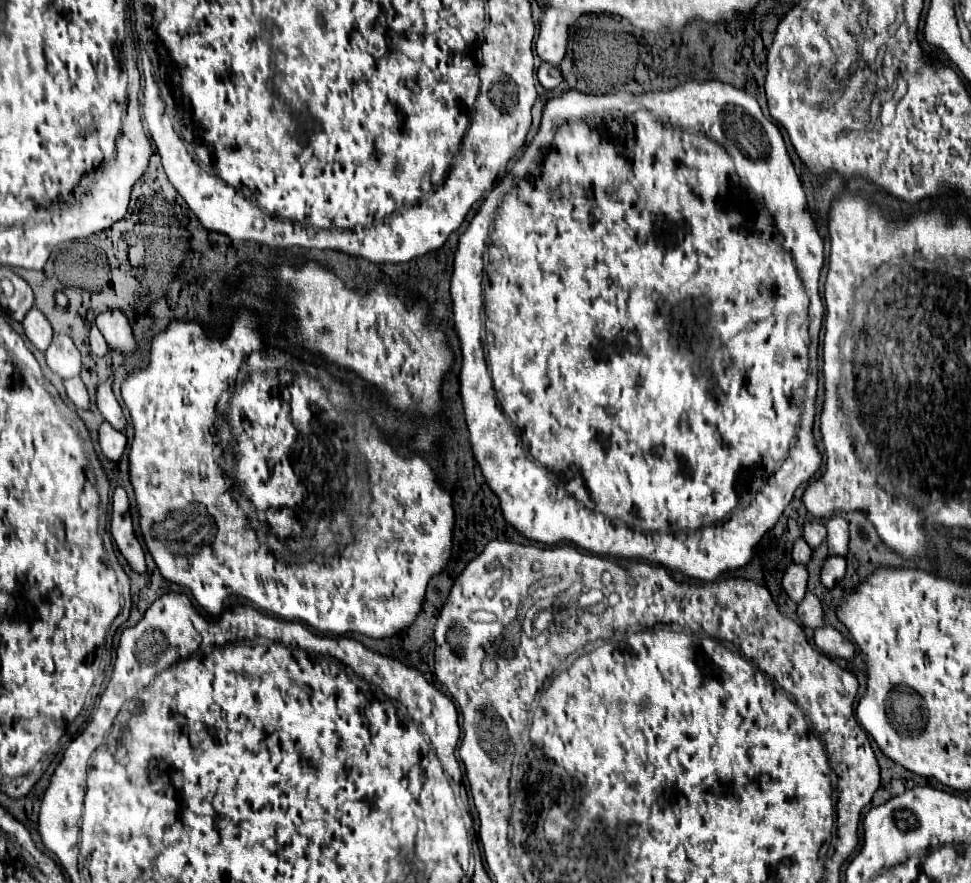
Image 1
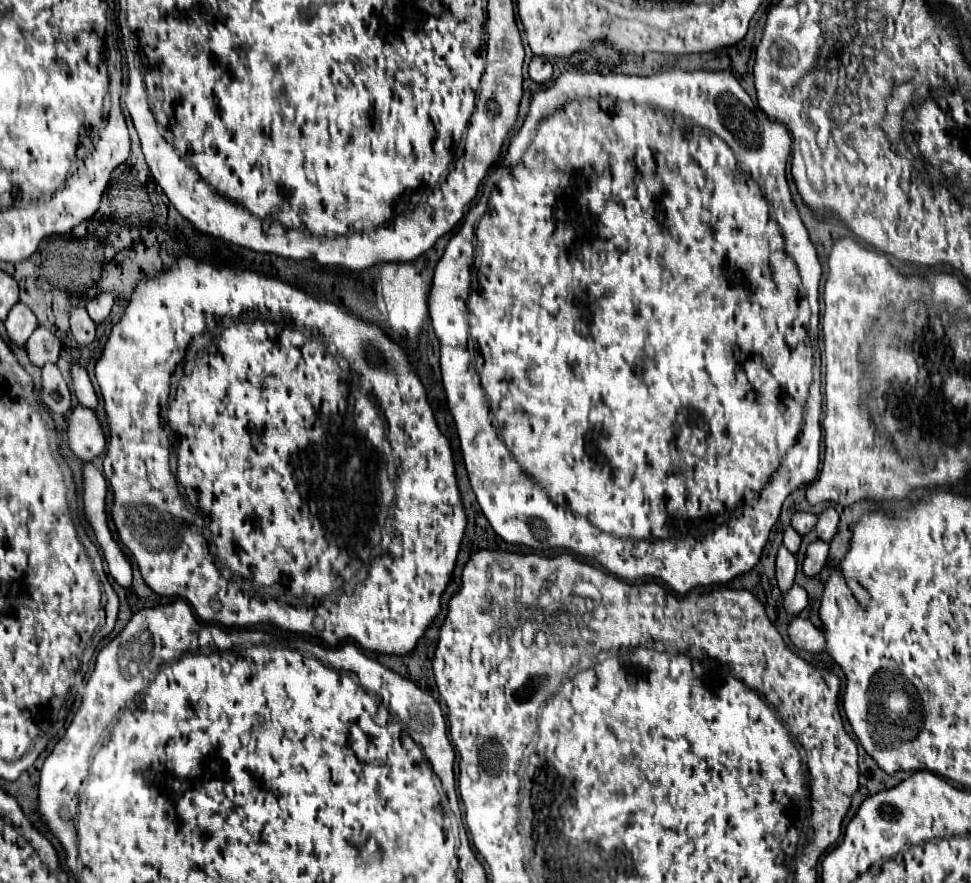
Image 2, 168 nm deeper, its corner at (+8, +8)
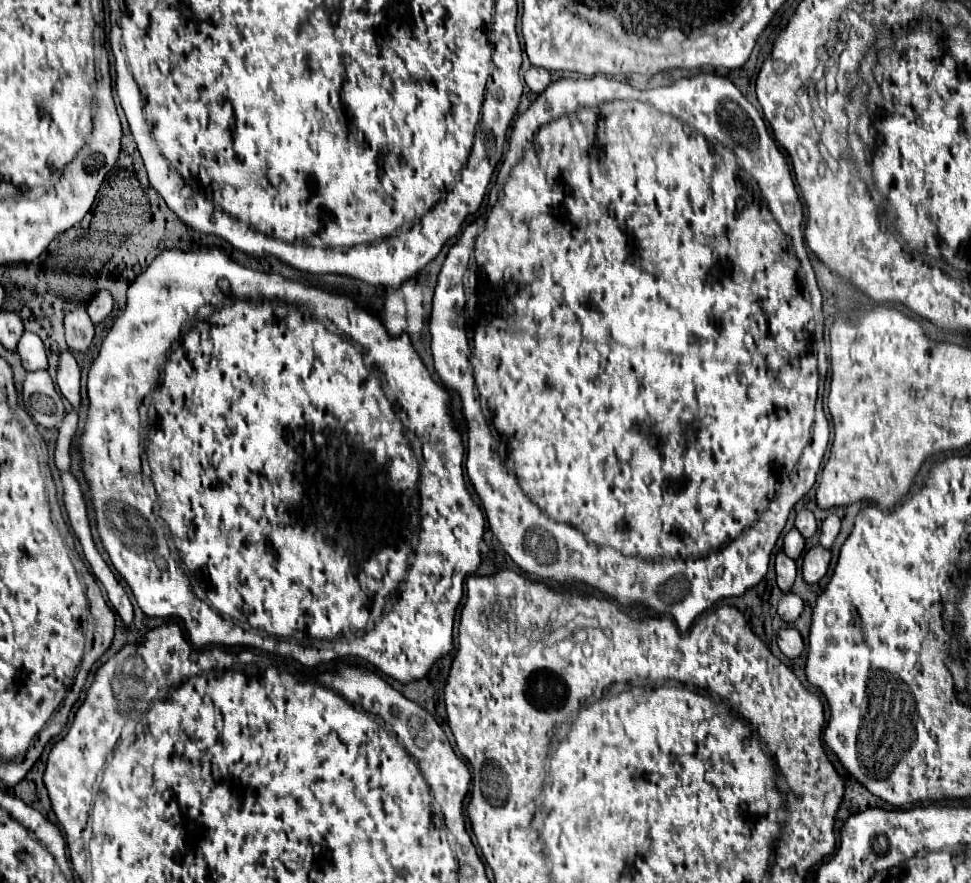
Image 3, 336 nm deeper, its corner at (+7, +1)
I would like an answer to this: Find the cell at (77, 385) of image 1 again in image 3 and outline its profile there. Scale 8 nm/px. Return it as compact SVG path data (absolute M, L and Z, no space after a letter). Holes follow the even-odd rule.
M47 371L27 373L23 383L23 405L35 423L55 427L65 417L63 397Z

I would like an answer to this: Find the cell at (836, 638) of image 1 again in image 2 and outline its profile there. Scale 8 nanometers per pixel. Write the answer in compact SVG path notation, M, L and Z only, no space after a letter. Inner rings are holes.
M794 618L788 626L788 636L790 636L790 642L800 650L806 650L806 652L822 652L824 650L822 630L814 628L810 620Z

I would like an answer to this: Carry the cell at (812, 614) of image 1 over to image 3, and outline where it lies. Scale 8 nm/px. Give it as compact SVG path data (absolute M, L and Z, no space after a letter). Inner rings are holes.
M785 593L785 595L781 597L781 601L779 601L777 613L781 615L781 619L783 619L785 623L793 623L793 621L797 621L799 615L803 613L803 607L805 607L805 603L803 603L803 599L801 599L799 595L795 595L795 593Z

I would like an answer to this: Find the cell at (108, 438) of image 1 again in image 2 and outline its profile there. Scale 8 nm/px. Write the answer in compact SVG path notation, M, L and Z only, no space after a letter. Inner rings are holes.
M80 404L70 414L66 434L68 434L68 448L72 450L74 456L78 456L84 462L96 458L106 446L104 432L100 428L94 410L84 408Z

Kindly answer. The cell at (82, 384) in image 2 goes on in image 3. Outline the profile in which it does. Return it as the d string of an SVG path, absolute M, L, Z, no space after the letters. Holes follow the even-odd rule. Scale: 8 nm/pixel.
M63 351L59 355L59 371L57 371L57 385L61 393L67 397L67 401L77 409L81 403L81 391L79 391L79 365L71 351Z

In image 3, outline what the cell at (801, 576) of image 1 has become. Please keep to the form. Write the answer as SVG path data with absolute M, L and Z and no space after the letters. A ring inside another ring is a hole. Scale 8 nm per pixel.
M783 551L777 553L777 559L775 559L775 569L777 569L777 585L783 593L791 591L793 587L793 581L795 581L795 561L789 559Z

